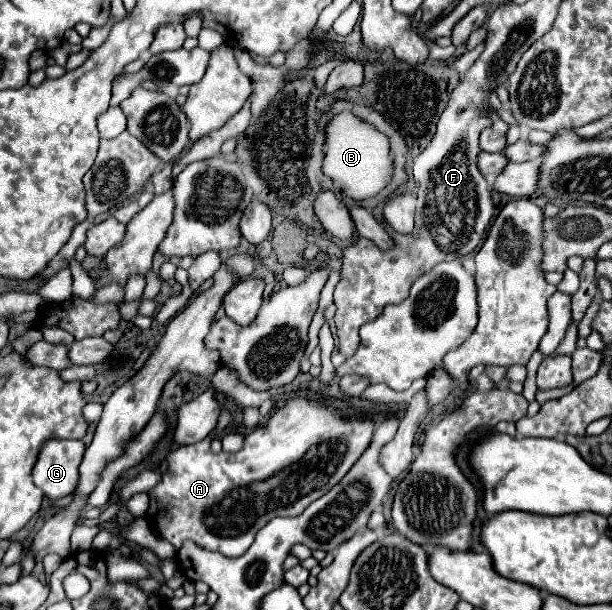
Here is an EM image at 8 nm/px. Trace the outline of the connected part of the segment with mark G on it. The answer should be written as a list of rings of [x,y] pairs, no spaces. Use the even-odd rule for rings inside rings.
[[[48,439],[42,445],[32,479],[48,499],[60,499],[76,489],[84,449],[84,443],[78,439]]]

